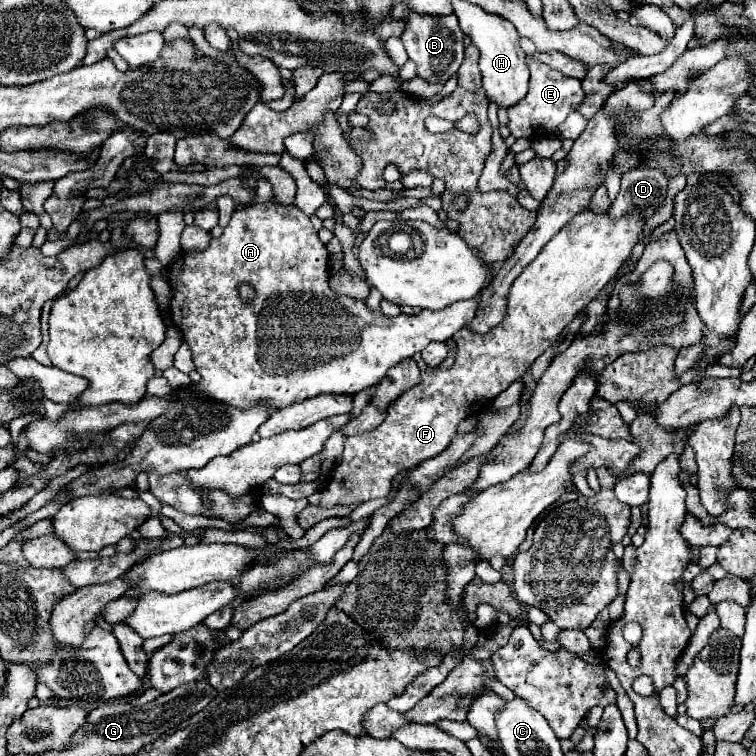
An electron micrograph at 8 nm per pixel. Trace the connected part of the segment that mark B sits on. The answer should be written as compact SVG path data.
M407 14L407 34L403 34L403 44L409 60L417 64L417 76L429 84L445 84L463 62L463 32L457 24L457 16L435 16L419 18L417 14Z

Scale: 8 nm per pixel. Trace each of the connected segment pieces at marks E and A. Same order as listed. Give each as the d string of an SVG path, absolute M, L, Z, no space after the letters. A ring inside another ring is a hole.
M527 56L527 64L531 70L529 92L523 98L523 102L519 102L519 106L513 106L509 110L511 136L515 136L515 138L531 138L531 136L537 138L537 136L545 136L545 134L555 134L557 126L567 118L567 114L573 112L575 106L579 106L579 102L583 102L585 94L583 94L581 82L577 78L569 78L561 72L551 70L549 66L543 66L533 56Z
M269 200L265 204L249 204L243 210L235 210L231 216L231 222L225 226L223 234L219 238L211 238L211 244L205 250L199 250L199 252L189 250L189 252L181 252L177 256L177 260L169 268L169 284L173 290L173 298L171 298L173 322L181 330L183 340L187 342L187 346L193 352L193 362L195 362L197 372L203 376L203 380L195 388L201 390L203 394L207 394L211 400L227 402L229 406L239 406L239 408L253 406L255 402L267 402L269 406L285 408L285 406L303 402L317 394L357 394L365 388L371 388L371 386L379 384L379 380L387 374L387 370L393 368L403 358L411 358L415 352L421 352L431 342L445 342L445 340L453 338L453 334L457 330L461 330L463 326L467 326L467 322L471 322L471 318L475 316L477 304L479 304L479 298L473 298L471 302L455 302L437 312L421 310L417 314L399 314L395 318L387 318L381 312L369 310L365 300L357 300L357 298L341 296L341 294L333 292L329 288L329 252L327 252L325 244L319 240L317 232L313 230L309 216L305 216L295 204L279 204L277 200ZM241 282L247 282L249 286L253 286L255 298L251 302L241 300L239 290L237 290L241 286Z

